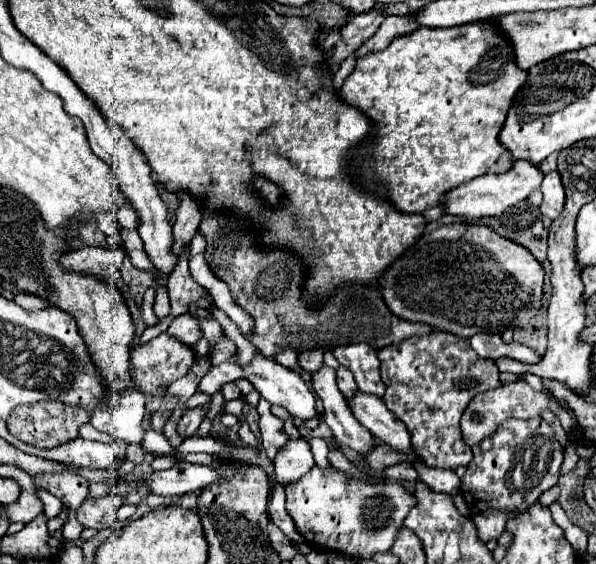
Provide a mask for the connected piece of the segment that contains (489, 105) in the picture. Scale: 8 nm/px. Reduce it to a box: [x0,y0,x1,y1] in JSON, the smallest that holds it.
[340,20,526,214]

